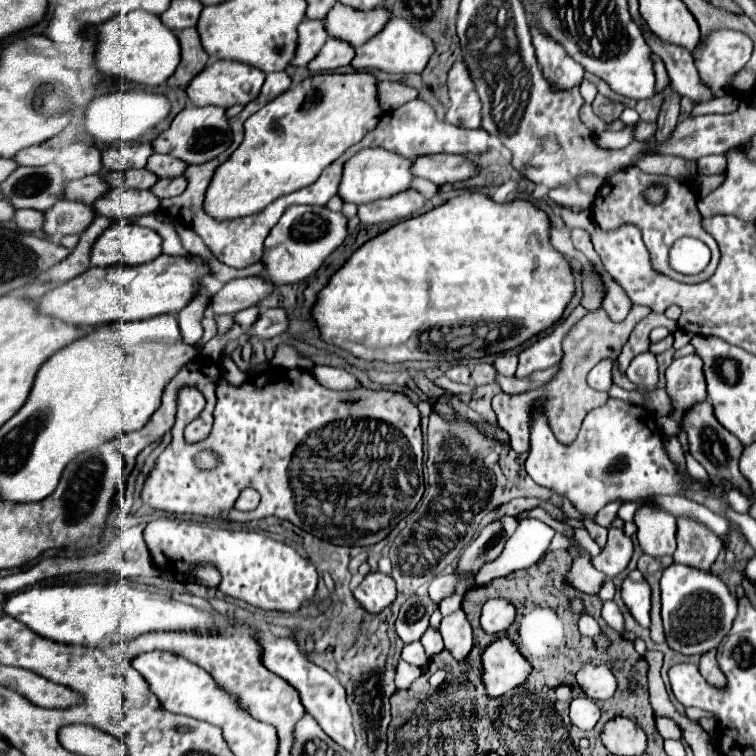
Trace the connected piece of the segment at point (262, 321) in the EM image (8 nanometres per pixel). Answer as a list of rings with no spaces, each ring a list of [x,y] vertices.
[[[267,308],[261,312],[259,320],[249,330],[249,336],[255,340],[265,340],[285,330],[287,330],[287,312],[283,312],[283,308]]]

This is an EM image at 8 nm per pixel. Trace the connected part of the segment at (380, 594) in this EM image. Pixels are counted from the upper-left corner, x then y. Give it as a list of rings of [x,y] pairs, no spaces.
[[[369,572],[357,586],[355,600],[359,606],[371,614],[383,612],[395,600],[395,582],[383,572]]]

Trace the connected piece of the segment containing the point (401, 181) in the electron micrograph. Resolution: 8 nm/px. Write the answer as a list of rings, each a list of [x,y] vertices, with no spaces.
[[[363,148],[343,164],[343,176],[339,182],[337,196],[343,202],[353,202],[357,206],[379,200],[379,198],[389,198],[389,196],[409,188],[409,182],[413,178],[409,172],[411,164],[413,162],[409,158],[401,158],[383,148]]]

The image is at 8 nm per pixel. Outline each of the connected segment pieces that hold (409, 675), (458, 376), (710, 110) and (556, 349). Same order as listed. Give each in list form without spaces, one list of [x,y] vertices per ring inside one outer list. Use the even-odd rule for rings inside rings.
[[[401,660],[399,666],[397,666],[395,684],[397,684],[399,690],[405,690],[405,688],[409,688],[409,686],[413,684],[413,680],[419,678],[419,676],[421,676],[421,670],[419,670],[419,668],[415,668],[415,666],[411,666],[411,664],[407,664],[407,662]]]
[[[453,365],[450,367],[446,372],[446,376],[457,383],[466,384],[470,380],[470,373],[468,367],[465,367],[463,365]]]
[[[723,96],[711,100],[709,104],[697,104],[693,108],[693,116],[697,114],[729,114],[739,107],[739,101],[730,96]]]
[[[577,306],[573,310],[573,314],[565,320],[561,320],[553,332],[545,338],[541,338],[539,342],[535,342],[533,346],[529,346],[519,354],[519,368],[517,374],[519,378],[527,378],[535,372],[541,372],[545,368],[551,368],[555,364],[561,364],[563,358],[563,336],[567,336],[567,332],[587,314],[587,310],[583,306]]]

